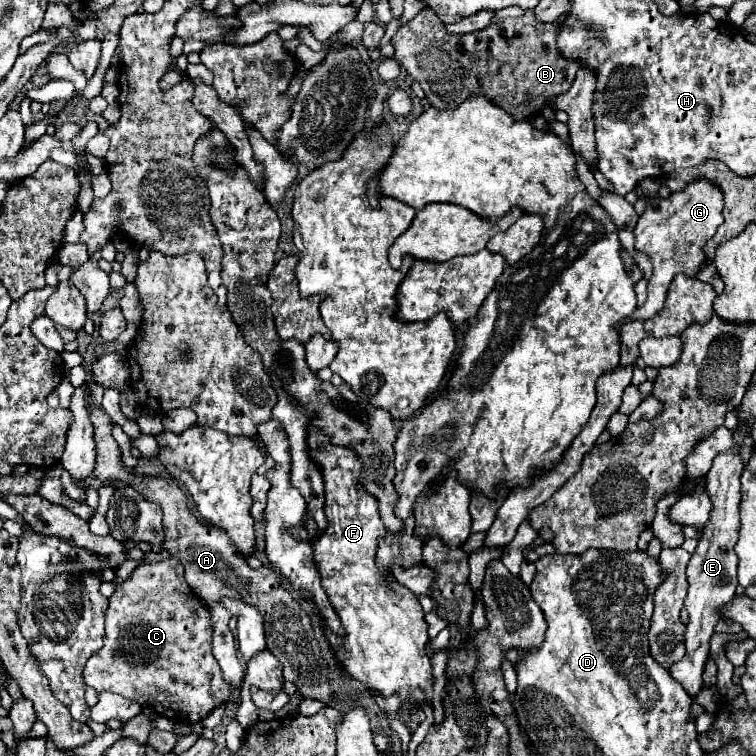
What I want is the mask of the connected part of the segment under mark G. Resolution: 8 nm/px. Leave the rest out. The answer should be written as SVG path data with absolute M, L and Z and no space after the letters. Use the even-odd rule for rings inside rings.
M699 179L697 183L689 183L685 191L681 193L673 193L669 195L667 199L649 199L647 205L645 205L645 211L641 213L639 221L637 221L637 227L635 227L635 251L639 253L645 253L651 263L653 263L653 275L651 279L647 281L647 301L643 307L637 307L633 311L633 315L629 319L641 319L641 321L647 321L651 315L655 315L663 303L665 303L665 297L667 297L667 287L669 283L673 281L673 277L677 273L685 273L689 277L693 277L699 269L699 265L705 261L705 255L703 255L703 245L715 235L717 227L723 223L723 193L721 189L717 189L715 183L711 183L709 179Z

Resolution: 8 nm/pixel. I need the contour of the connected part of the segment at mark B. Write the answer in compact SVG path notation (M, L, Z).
M425 7L415 15L413 21L399 29L399 33L393 37L393 45L395 59L423 87L425 97L433 107L457 109L465 99L481 95L513 115L517 121L523 121L537 117L541 107L547 105L555 95L569 91L579 69L577 63L569 63L559 55L555 47L557 33L557 23L539 23L535 21L533 13L527 11L521 19L501 19L485 31L477 31L471 35L449 35L445 31L445 23L437 17L437 13L431 7Z

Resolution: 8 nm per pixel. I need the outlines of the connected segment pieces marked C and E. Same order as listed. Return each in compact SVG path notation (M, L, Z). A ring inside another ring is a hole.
M163 559L156 563L141 563L109 597L109 611L105 615L105 645L89 657L83 677L95 691L119 693L141 705L153 707L157 713L165 715L173 723L199 723L205 715L221 705L231 687L223 681L221 667L211 653L211 625L209 611L201 599L189 589L183 579L183 565L175 559Z
M737 423L737 427L733 429L733 439L735 439L733 451L725 451L717 455L717 459L713 459L713 465L705 477L707 491L713 499L713 513L711 513L713 517L709 519L701 535L701 541L687 565L687 581L689 581L689 591L685 597L685 609L689 611L689 625L685 633L687 653L679 663L675 663L669 669L673 679L677 679L689 695L697 693L703 687L701 673L709 657L709 639L713 635L717 621L721 619L717 607L727 605L735 597L735 589L737 589L737 555L733 547L739 539L739 499L741 499L739 477L743 471L743 459L739 455L739 449L743 447L745 437L747 431L741 427L741 423Z

